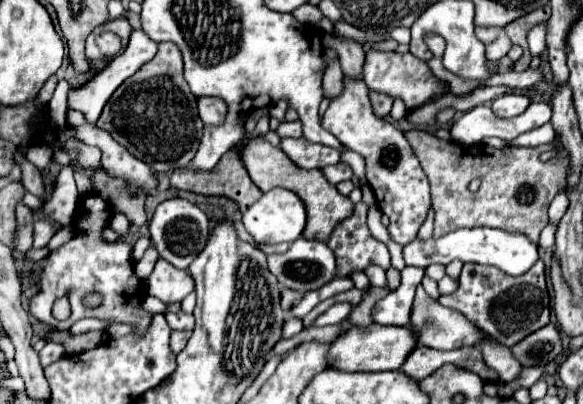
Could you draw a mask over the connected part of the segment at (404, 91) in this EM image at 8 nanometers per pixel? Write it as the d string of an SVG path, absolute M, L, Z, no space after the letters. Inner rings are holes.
M369 49L365 53L365 65L363 65L363 81L369 89L379 91L379 93L387 93L393 99L401 99L405 103L405 107L417 109L423 103L427 103L429 99L443 95L445 91L449 91L449 85L441 79L437 79L431 69L427 67L425 61L417 59L411 53L395 53L395 51L377 51L377 49Z

